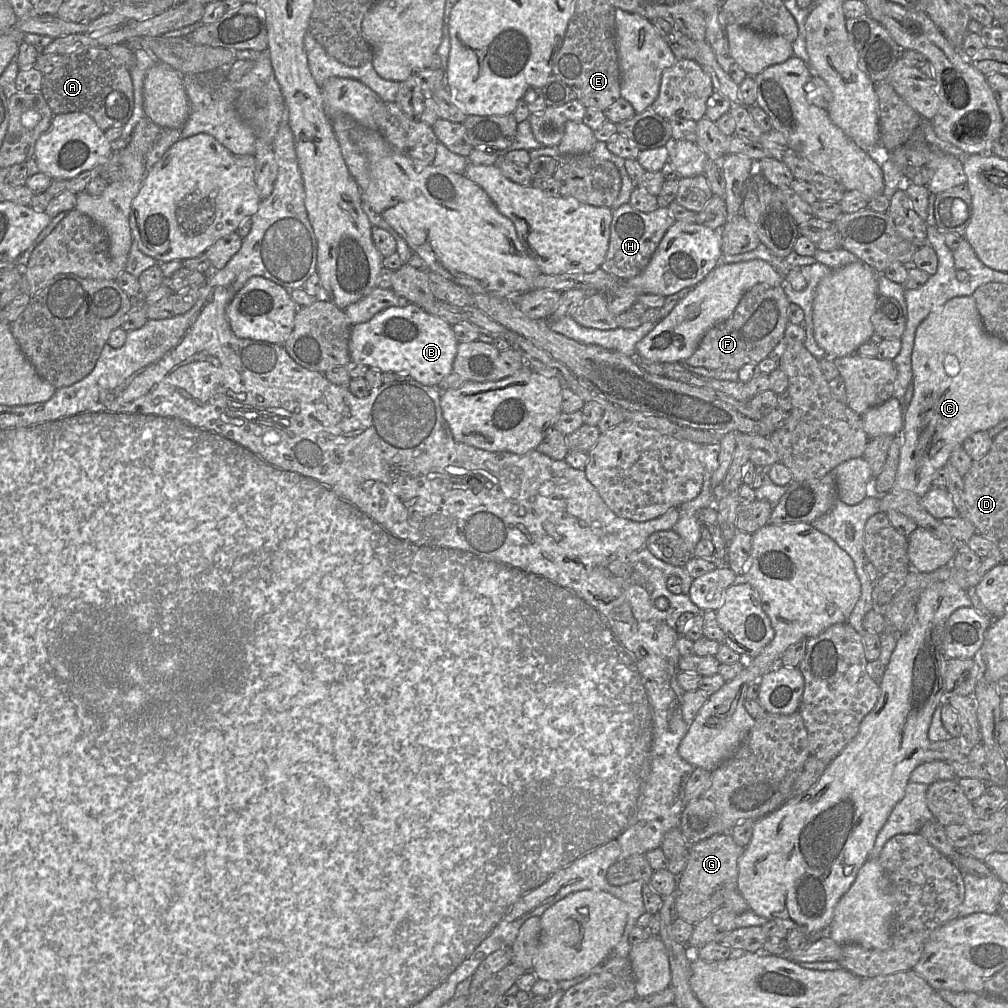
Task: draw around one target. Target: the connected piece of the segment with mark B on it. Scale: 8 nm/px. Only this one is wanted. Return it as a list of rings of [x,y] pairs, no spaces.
[[[415,304],[389,307],[367,322],[352,325],[349,350],[351,361],[381,372],[407,375],[415,381],[437,388],[450,374],[458,340],[452,325]]]

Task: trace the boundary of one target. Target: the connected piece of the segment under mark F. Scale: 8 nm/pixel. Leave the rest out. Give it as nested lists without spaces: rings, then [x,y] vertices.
[[[761,283],[743,294],[733,314],[725,321],[710,328],[701,339],[687,363],[707,369],[737,370],[749,363],[759,364],[771,356],[783,340],[788,325],[789,301],[782,285]]]

